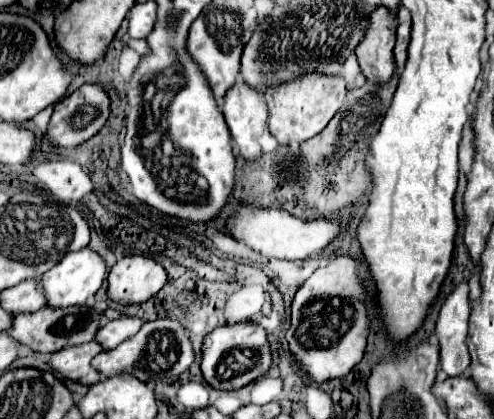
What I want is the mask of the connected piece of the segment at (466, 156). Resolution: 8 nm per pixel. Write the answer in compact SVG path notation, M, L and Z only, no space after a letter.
M470 123L464 125L464 135L462 135L462 141L460 141L460 167L468 173L470 165L472 165L472 155L474 155L474 149L472 149L472 129L470 129Z

